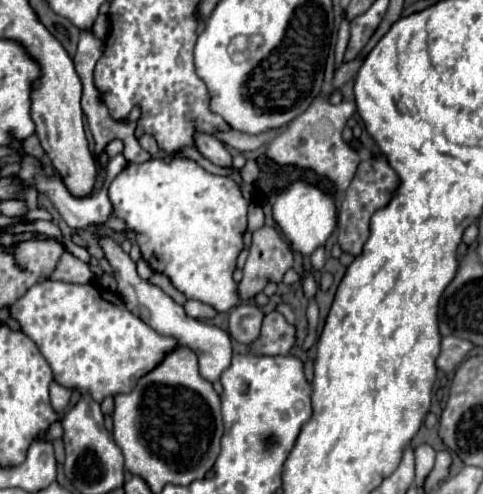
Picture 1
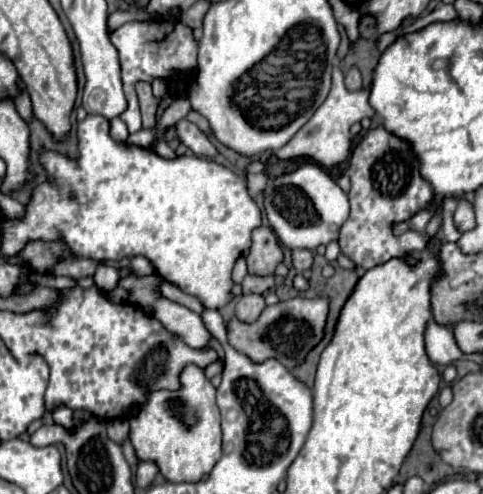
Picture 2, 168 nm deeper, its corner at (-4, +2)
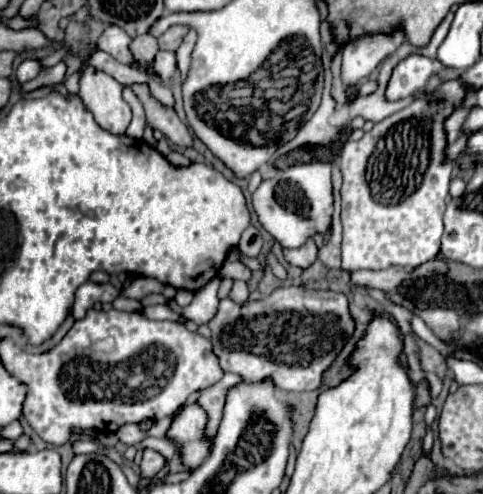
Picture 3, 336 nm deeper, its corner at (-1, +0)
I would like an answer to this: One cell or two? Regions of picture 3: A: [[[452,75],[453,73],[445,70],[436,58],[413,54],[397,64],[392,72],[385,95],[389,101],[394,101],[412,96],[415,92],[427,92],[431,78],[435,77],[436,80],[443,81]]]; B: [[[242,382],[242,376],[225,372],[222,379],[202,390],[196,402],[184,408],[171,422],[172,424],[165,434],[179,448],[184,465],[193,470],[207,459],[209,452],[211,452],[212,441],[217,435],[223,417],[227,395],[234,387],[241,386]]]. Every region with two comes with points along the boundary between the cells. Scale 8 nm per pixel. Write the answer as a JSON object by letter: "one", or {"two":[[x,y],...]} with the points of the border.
{"A":"one","B":{"two":[[196,401],[206,416],[202,432],[211,441]]}}

